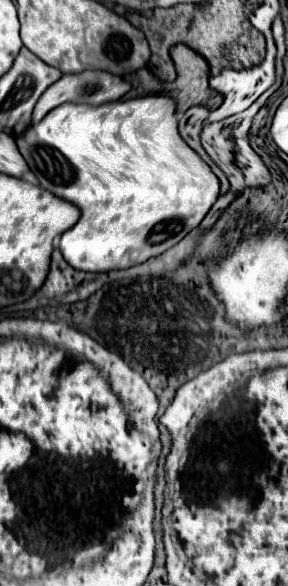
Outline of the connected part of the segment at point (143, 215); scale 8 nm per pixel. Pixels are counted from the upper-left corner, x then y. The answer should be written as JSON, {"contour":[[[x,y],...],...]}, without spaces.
{"contour":[[[166,95],[112,101],[98,107],[78,103],[58,105],[42,121],[30,125],[30,137],[26,129],[16,147],[40,181],[40,187],[80,207],[82,215],[78,223],[60,237],[58,245],[62,257],[80,271],[104,273],[128,269],[162,255],[200,225],[220,193],[216,175],[178,135],[174,101]]]}

